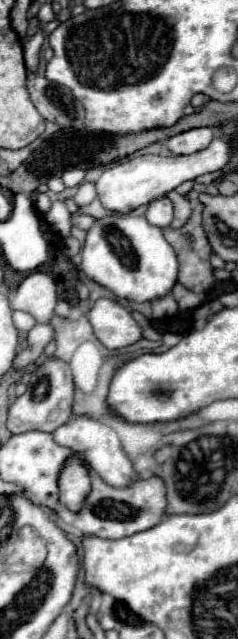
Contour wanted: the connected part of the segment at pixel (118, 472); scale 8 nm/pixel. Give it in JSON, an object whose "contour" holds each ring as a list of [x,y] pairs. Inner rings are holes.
{"contour":[[[77,416],[69,424],[59,426],[53,432],[53,440],[57,444],[61,444],[61,446],[67,446],[67,448],[71,448],[75,452],[81,452],[87,458],[87,462],[91,464],[91,468],[97,472],[97,476],[101,480],[105,480],[113,488],[127,488],[137,478],[131,460],[123,452],[123,446],[119,442],[119,436],[115,434],[115,430],[111,426],[107,426],[107,424],[99,422],[99,420],[91,420],[91,418],[85,418],[85,416]]]}

